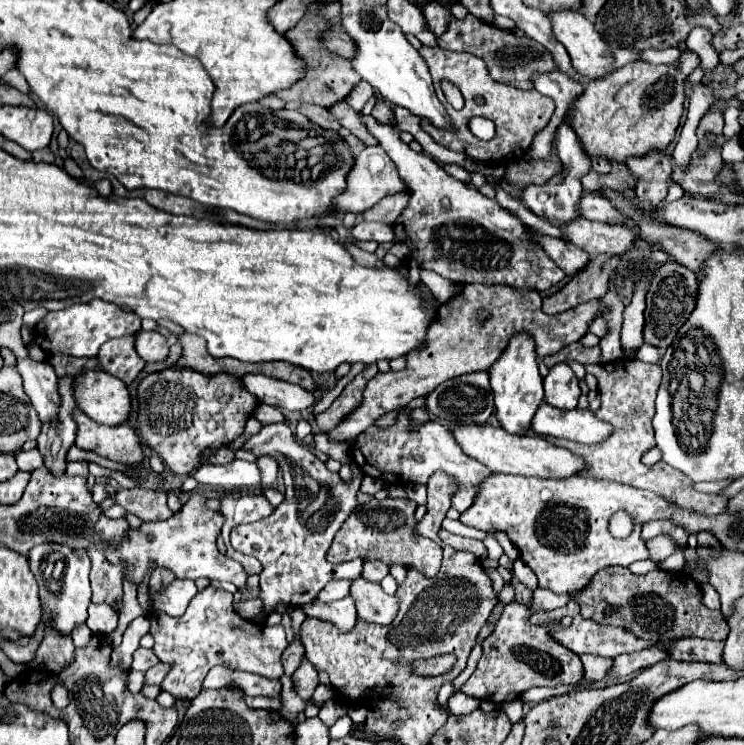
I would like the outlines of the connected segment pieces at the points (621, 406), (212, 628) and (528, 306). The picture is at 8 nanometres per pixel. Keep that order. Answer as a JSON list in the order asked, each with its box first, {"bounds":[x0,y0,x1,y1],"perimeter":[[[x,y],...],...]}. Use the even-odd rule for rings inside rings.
[{"bounds":[555,358,727,516],"perimeter":[[[625,358],[609,364],[587,364],[587,372],[591,372],[599,382],[599,396],[601,396],[601,408],[595,412],[599,420],[605,420],[615,426],[615,432],[611,438],[607,438],[601,444],[573,444],[567,440],[555,440],[557,446],[571,450],[577,456],[583,456],[587,460],[587,472],[589,478],[599,480],[611,480],[619,484],[629,484],[635,488],[645,488],[651,492],[657,492],[659,496],[667,498],[669,502],[677,506],[691,508],[695,512],[713,516],[721,514],[727,508],[725,496],[719,494],[703,494],[693,488],[693,482],[683,476],[681,470],[675,470],[667,466],[665,462],[657,462],[653,466],[645,466],[641,462],[641,456],[655,446],[653,438],[653,426],[651,420],[655,416],[655,396],[661,384],[661,368],[659,364],[645,364],[637,358]]]},{"bounds":[151,586,287,700],"perimeter":[[[207,586],[203,590],[203,596],[195,596],[189,602],[189,608],[183,616],[171,618],[163,612],[155,612],[155,626],[151,626],[151,634],[155,638],[153,650],[161,662],[169,662],[173,666],[161,684],[163,690],[173,694],[175,698],[179,696],[193,700],[199,694],[207,672],[217,664],[225,664],[233,670],[261,674],[267,678],[279,678],[283,674],[281,654],[287,648],[283,626],[267,626],[243,620],[231,604],[233,594]]]},{"bounds":[329,284,605,442],"perimeter":[[[465,284],[457,296],[453,296],[449,302],[445,302],[439,308],[437,320],[431,324],[427,332],[429,344],[425,346],[425,350],[407,354],[405,370],[399,372],[389,370],[385,374],[379,372],[375,378],[371,378],[365,388],[365,400],[339,426],[335,426],[329,432],[329,436],[339,442],[357,438],[361,432],[373,426],[373,422],[379,416],[395,408],[407,406],[413,398],[429,394],[445,380],[471,372],[487,372],[503,354],[509,340],[519,332],[529,334],[535,342],[537,356],[545,358],[573,342],[579,342],[587,334],[589,324],[603,314],[605,314],[605,304],[601,300],[591,300],[579,304],[573,310],[549,316],[541,312],[541,294],[537,290],[521,290],[507,284]],[[479,308],[491,310],[491,318],[483,324],[475,320],[475,312]]]}]

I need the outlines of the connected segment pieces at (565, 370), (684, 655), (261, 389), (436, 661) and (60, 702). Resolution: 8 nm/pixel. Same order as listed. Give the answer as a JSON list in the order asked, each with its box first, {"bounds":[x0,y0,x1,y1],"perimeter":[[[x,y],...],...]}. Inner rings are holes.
[{"bounds":[543,364,581,410],"perimeter":[[[555,364],[549,374],[543,380],[545,384],[545,402],[561,408],[561,410],[573,410],[577,408],[577,400],[581,396],[577,376],[567,364]]]},{"bounds":[667,638,725,664],"perimeter":[[[681,638],[667,644],[669,654],[675,660],[693,660],[693,662],[711,662],[719,664],[723,658],[725,642],[703,640],[703,638]]]},{"bounds":[241,374,317,410],"perimeter":[[[247,374],[241,378],[245,390],[255,394],[263,404],[271,404],[285,410],[305,410],[317,404],[315,396],[291,382],[267,378],[263,374]]]},{"bounds":[411,656,455,676],"perimeter":[[[437,656],[431,660],[413,662],[411,666],[413,666],[413,672],[419,676],[439,676],[439,674],[449,672],[453,664],[455,664],[455,656]]]},{"bounds":[51,684,69,708],"perimeter":[[[57,684],[53,690],[55,690],[55,692],[51,694],[51,698],[53,698],[53,704],[55,704],[57,708],[63,708],[63,706],[67,706],[67,704],[69,704],[69,694],[67,694],[67,690],[63,688],[63,684]]]}]

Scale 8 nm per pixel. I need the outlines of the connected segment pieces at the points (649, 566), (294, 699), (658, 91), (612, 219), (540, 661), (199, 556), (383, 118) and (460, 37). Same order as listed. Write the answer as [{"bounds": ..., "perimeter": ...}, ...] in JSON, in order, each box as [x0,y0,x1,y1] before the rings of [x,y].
[{"bounds":[628,560,659,575],"perimeter":[[[640,560],[640,561],[634,562],[628,568],[632,573],[637,575],[646,574],[647,572],[650,572],[652,570],[659,569],[657,564],[655,564],[651,560]]]},{"bounds":[279,673,306,728],"perimeter":[[[285,673],[280,678],[282,683],[282,697],[284,699],[284,705],[279,711],[280,714],[293,724],[296,728],[298,723],[297,716],[300,712],[304,712],[306,708],[306,702],[299,697],[292,687],[292,679]]]},{"bounds":[567,50,699,162],"perimeter":[[[691,50],[683,52],[679,68],[651,66],[633,62],[617,68],[615,74],[585,84],[583,96],[575,102],[567,116],[567,124],[579,136],[579,142],[589,158],[607,158],[623,162],[627,156],[645,156],[653,150],[663,152],[675,138],[679,118],[683,114],[685,84],[683,78],[699,66],[699,56]]]},{"bounds":[581,194,627,224],"perimeter":[[[585,194],[581,198],[581,214],[587,220],[597,220],[597,222],[607,222],[607,224],[625,224],[627,218],[613,208],[613,204],[603,198],[601,194]]]},{"bounds":[461,602,583,704],"perimeter":[[[509,602],[493,634],[483,640],[483,656],[479,660],[479,666],[463,684],[461,692],[477,700],[501,704],[519,698],[525,690],[535,686],[555,688],[561,684],[577,684],[581,678],[583,664],[579,656],[571,654],[571,650],[563,650],[563,646],[549,636],[545,626],[529,624],[527,606],[519,602]]]},{"bounds":[105,494,247,588],"perimeter":[[[193,494],[189,502],[175,512],[167,520],[143,522],[141,528],[129,528],[129,532],[121,538],[119,544],[109,544],[105,556],[112,564],[123,562],[125,566],[124,579],[135,582],[137,586],[143,582],[151,564],[159,568],[167,568],[175,574],[175,578],[209,578],[221,582],[233,582],[237,588],[245,586],[247,572],[243,566],[227,556],[223,556],[217,548],[217,536],[225,522],[221,512],[213,512],[205,506],[205,496]]]},{"bounds":[371,90,395,124],"perimeter":[[[375,90],[375,96],[377,96],[381,102],[377,102],[377,106],[375,106],[375,110],[373,110],[371,116],[373,116],[375,120],[379,120],[379,124],[393,124],[393,122],[395,122],[395,116],[393,116],[391,108],[385,104],[383,96],[379,96],[377,90]]]},{"bounds":[437,14,555,90],"perimeter":[[[467,14],[467,18],[463,20],[453,18],[449,24],[449,30],[441,38],[437,38],[437,44],[445,50],[469,52],[473,56],[483,58],[493,80],[521,88],[521,90],[533,88],[535,74],[547,74],[555,70],[555,60],[551,58],[551,54],[547,54],[547,50],[543,50],[543,46],[539,46],[539,42],[531,40],[529,36],[519,38],[511,30],[501,30],[497,26],[485,24],[473,14]]]}]

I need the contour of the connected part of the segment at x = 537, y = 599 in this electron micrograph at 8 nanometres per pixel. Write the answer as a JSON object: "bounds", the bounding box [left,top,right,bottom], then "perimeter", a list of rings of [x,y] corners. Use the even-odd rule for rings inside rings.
{"bounds":[529,587,573,610],"perimeter":[[[538,587],[533,592],[532,604],[529,607],[529,610],[554,610],[564,606],[571,599],[573,599],[573,593],[558,595],[550,590]]]}

